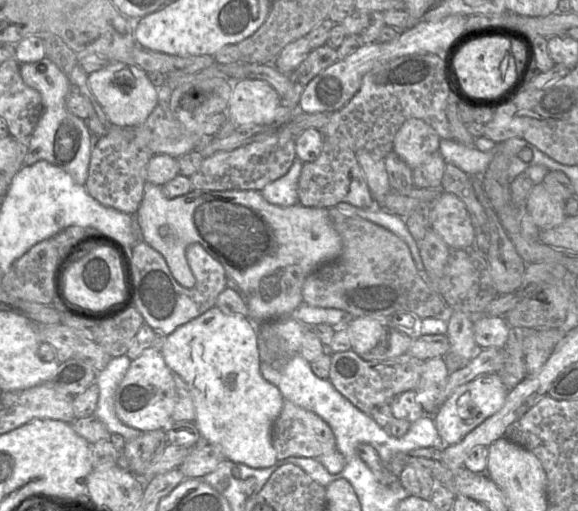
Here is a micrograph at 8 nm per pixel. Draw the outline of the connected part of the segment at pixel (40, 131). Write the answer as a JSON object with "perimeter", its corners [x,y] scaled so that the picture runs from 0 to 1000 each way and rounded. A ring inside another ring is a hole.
{"perimeter":[[[80,112],[66,121],[35,125],[35,147],[48,168],[67,180],[76,209],[71,231],[52,268],[40,325],[76,313],[114,335],[133,360],[147,362],[161,266],[149,237],[121,221],[114,209],[114,190],[125,172],[119,155]]]}

